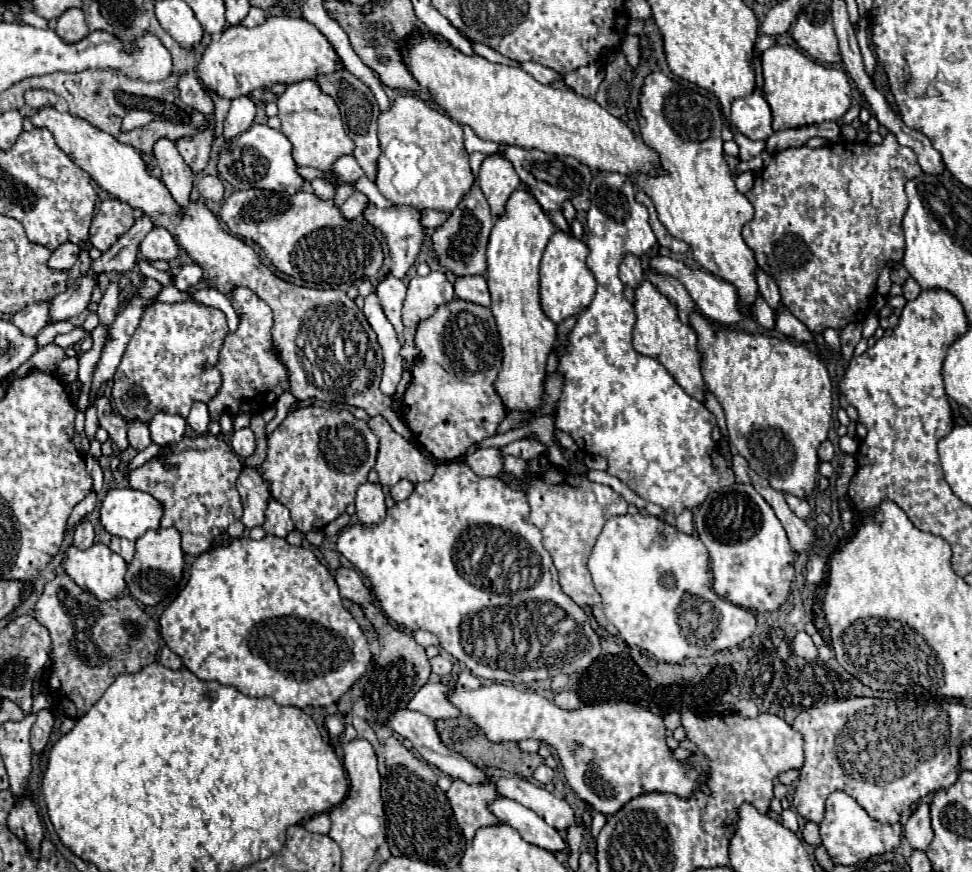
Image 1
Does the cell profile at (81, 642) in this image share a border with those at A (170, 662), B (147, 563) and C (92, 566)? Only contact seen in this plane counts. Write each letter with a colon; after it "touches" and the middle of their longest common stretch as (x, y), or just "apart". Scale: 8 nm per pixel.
A: touches (158, 652)
B: touches (136, 600)
C: touches (88, 591)

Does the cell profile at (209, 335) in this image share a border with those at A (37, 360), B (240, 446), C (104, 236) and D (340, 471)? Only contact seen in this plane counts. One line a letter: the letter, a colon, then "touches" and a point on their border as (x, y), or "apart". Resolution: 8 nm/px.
A: apart
B: apart
C: apart
D: apart

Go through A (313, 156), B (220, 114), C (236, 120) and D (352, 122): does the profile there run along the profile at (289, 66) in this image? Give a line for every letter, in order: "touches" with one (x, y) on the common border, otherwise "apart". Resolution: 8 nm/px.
A: touches (301, 80)
B: touches (219, 96)
C: touches (239, 96)
D: touches (328, 72)

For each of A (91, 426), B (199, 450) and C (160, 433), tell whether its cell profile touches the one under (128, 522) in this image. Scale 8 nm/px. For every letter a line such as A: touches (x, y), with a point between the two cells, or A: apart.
A: apart
B: touches (153, 497)
C: apart

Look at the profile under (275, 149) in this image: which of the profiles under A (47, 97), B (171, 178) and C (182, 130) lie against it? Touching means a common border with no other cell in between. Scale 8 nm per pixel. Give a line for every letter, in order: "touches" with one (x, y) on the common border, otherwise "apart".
A: apart
B: apart
C: apart

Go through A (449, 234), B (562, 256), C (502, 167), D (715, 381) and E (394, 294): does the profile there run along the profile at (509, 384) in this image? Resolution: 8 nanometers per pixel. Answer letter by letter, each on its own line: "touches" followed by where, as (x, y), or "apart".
A: touches (486, 247)
B: touches (538, 283)
C: touches (507, 202)
D: apart
E: apart

